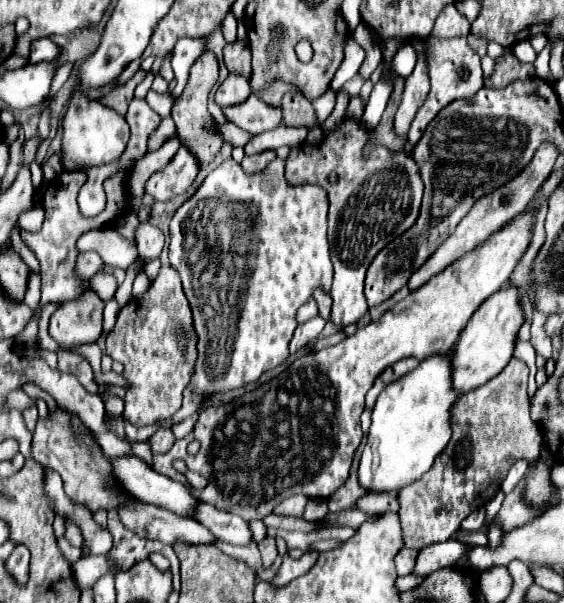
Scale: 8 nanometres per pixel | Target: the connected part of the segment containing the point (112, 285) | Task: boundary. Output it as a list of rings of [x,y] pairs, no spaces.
[[[98,271],[94,277],[90,277],[90,287],[100,295],[102,301],[108,301],[116,293],[116,279],[112,275],[106,275],[104,271]]]

